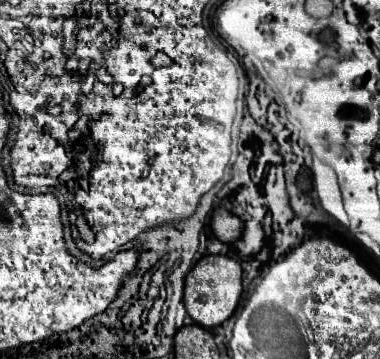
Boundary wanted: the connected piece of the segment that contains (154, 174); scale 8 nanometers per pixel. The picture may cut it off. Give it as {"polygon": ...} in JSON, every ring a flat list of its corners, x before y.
{"polygon":[[142,24,145,26,145,38,141,38,141,44,145,50,151,55,161,50,172,59,173,63,169,67,155,69,151,75,151,84,139,90,138,94,131,90,123,92,122,84,115,83,113,93,117,98,111,94,97,96,99,97,97,104,93,104,87,110,91,112,89,130,93,140,97,142,99,152,99,160,93,162,93,168,89,172,91,190,86,193,75,182,65,184,65,187,74,193,76,202,81,204,81,214,91,226,97,242,95,246,79,246,79,248,95,260,101,260,107,252,121,248,123,244,131,242,145,230,165,224,179,224,181,220,187,220,195,212,205,192,209,192,225,174,230,174,231,177,234,164,231,162,232,147,238,147,239,126,246,108,245,93,248,79,243,65,235,54,223,47,217,48,209,40,207,32,201,28,191,28,189,36,177,38,171,31,167,31,169,29,150,28]]}

